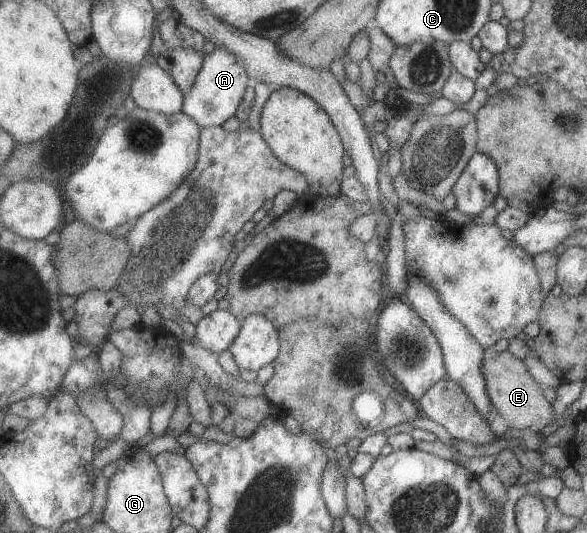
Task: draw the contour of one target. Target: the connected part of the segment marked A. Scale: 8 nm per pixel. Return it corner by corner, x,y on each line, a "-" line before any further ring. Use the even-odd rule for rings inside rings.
217,47
210,54
205,55
203,69
191,88
190,94
185,96
183,111
191,116
201,127
219,127
236,116
238,106
244,100
246,88
253,83
242,58
228,48

